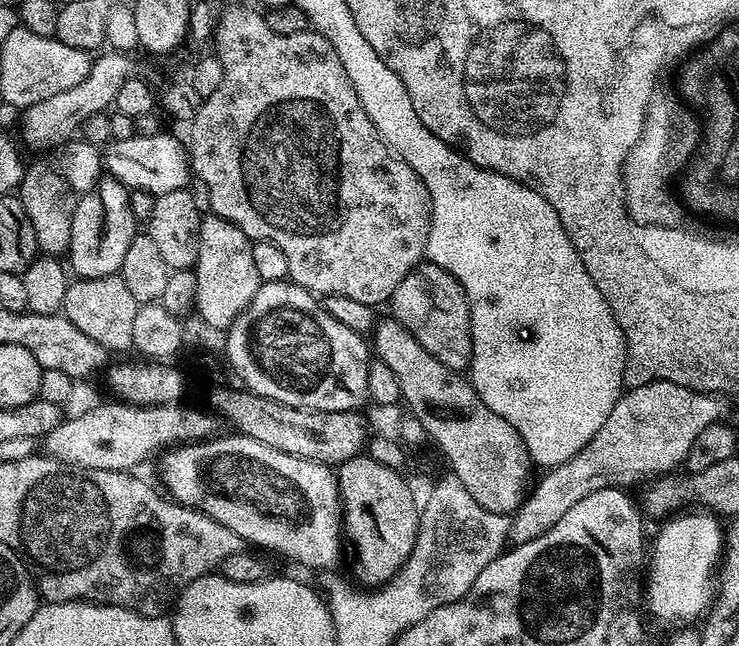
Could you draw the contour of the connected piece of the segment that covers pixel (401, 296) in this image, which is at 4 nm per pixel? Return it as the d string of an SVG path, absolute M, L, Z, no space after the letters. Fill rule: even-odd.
M431 262L421 263L394 290L390 301L391 315L406 331L414 334L418 342L442 366L452 372L463 373L472 363L472 319L468 309L468 296L464 288L446 270Z

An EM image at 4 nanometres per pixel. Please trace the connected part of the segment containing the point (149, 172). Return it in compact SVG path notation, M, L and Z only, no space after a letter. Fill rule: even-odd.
M161 132L158 135L131 136L113 141L106 152L106 168L109 175L126 188L144 189L157 196L185 188L191 181L191 159L187 147L174 136Z

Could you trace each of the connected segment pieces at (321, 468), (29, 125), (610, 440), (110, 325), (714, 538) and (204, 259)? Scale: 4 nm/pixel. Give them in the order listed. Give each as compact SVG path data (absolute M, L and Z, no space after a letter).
M231 435L169 447L160 464L167 495L214 518L241 541L249 540L308 568L335 569L340 560L340 530L342 534L337 473L329 465L283 453L252 437Z
M111 50L100 55L92 61L92 73L82 78L78 86L73 86L71 90L62 90L62 94L54 94L54 98L42 98L42 102L34 102L34 106L19 113L21 136L19 139L22 144L24 139L25 149L33 148L36 152L48 152L51 148L59 149L73 139L78 130L83 129L86 118L99 112L108 112L110 106L115 105L118 89L122 87L122 82L130 78L129 57L123 52Z
M651 380L637 388L628 388L619 402L610 410L602 430L594 434L592 441L581 452L574 454L565 464L547 469L540 481L535 481L530 495L516 509L510 520L510 540L513 545L525 544L550 530L557 524L570 506L590 498L603 488L627 489L643 476L657 477L668 474L685 463L694 438L706 430L706 426L721 419L721 401L715 395L695 392L686 386L678 386L665 380Z
M118 274L106 278L76 278L69 283L66 290L62 315L82 334L86 334L86 338L90 338L109 353L124 352L132 348L131 328L134 326L137 307L134 294L130 294L126 282L122 282Z
M700 514L704 516L684 516L681 515L679 518L672 518L667 521L668 524L664 529L661 530L660 533L656 536L656 545L651 545L650 548L650 564L652 560L652 569L648 572L648 584L646 580L646 604L652 607L652 612L656 616L696 616L700 611L703 610L704 607L708 604L708 599L713 599L714 596L714 588L712 592L712 571L716 568L716 559L721 559L722 556L722 526L720 530L721 521L719 519L713 518L708 514Z
M215 214L201 219L198 238L198 258L194 265L198 294L195 311L212 330L227 330L232 321L239 318L248 308L248 303L258 294L262 281L258 278L258 269L254 266L252 253L253 241L236 224Z

